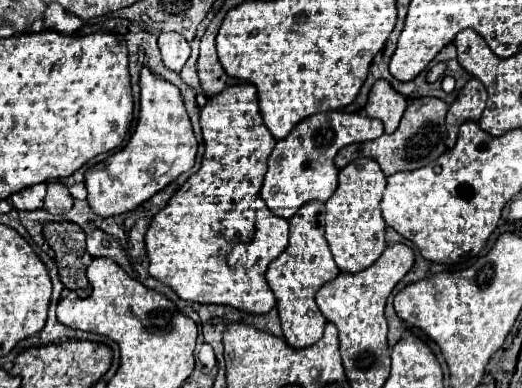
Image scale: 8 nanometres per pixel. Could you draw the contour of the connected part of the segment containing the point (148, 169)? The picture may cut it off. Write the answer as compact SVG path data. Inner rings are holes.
M146 67L140 73L140 117L128 145L84 173L88 205L100 217L122 215L162 191L194 165L198 141L178 87L158 79Z

